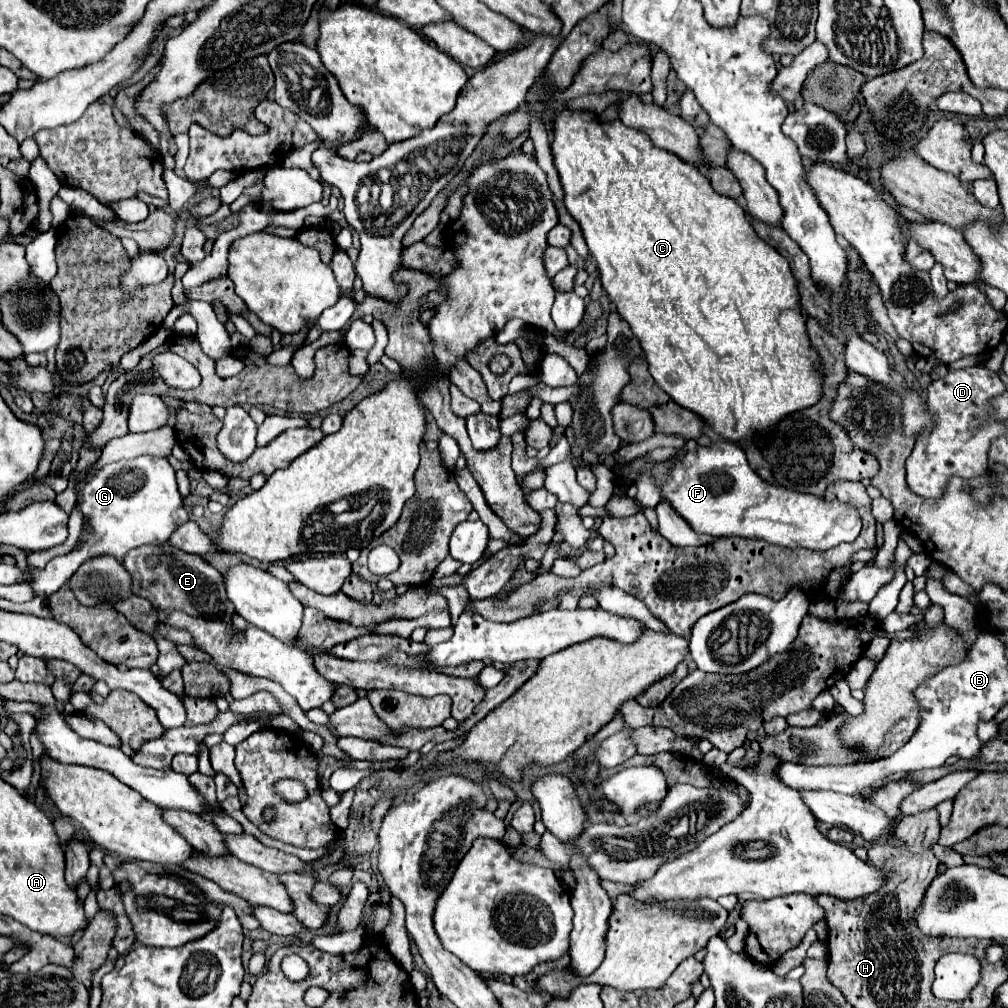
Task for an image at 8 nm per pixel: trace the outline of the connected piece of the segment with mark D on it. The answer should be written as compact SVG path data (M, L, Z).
M986 366L950 370L944 378L934 380L928 386L928 406L936 416L936 424L928 436L922 436L916 442L906 460L906 482L914 494L922 498L942 498L948 478L976 478L986 470L990 440L1004 432L1004 424L990 422L988 426L980 426L980 418L990 410L990 398L1004 390L1006 386L998 372L992 372Z

